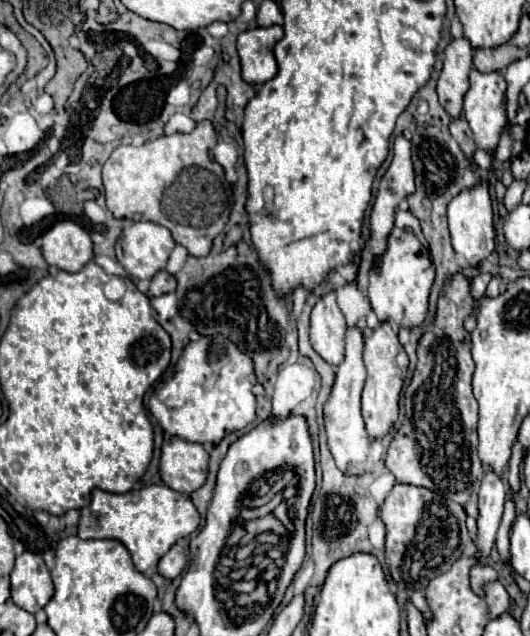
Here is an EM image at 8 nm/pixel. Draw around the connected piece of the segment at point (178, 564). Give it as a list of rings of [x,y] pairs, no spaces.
[[[173,545],[159,561],[159,573],[167,579],[175,579],[177,575],[181,575],[181,571],[187,565],[187,555],[183,551],[183,547]]]

